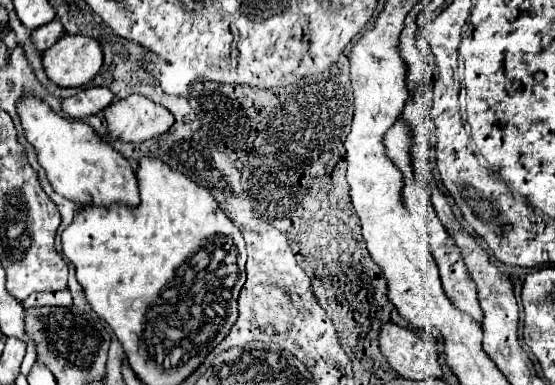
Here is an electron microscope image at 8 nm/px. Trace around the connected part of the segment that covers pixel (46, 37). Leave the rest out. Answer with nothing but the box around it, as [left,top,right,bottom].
[32,18,64,52]

